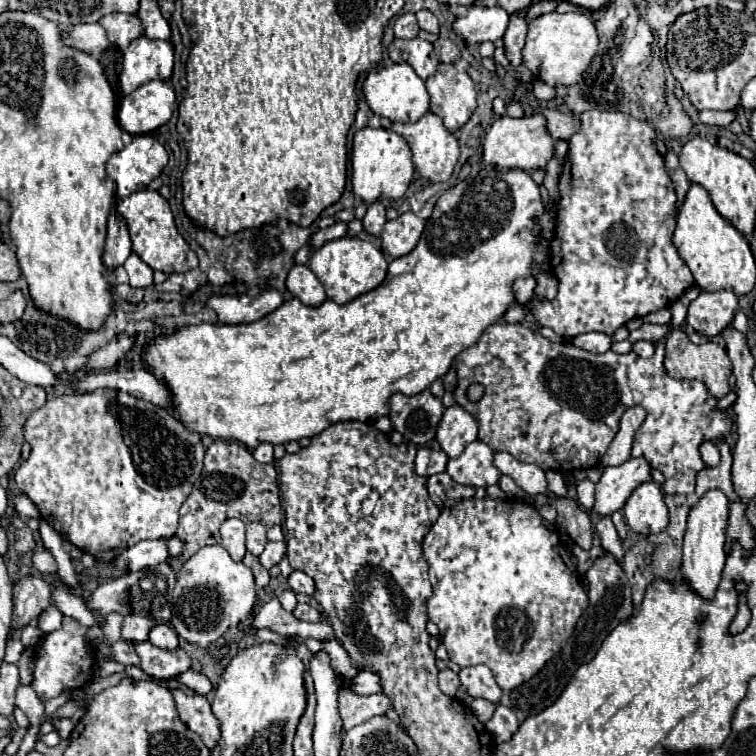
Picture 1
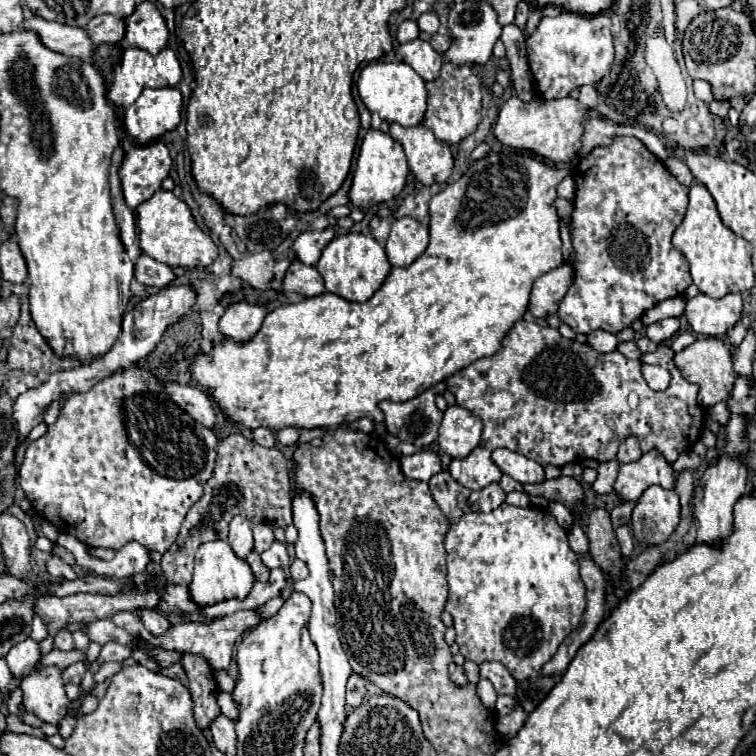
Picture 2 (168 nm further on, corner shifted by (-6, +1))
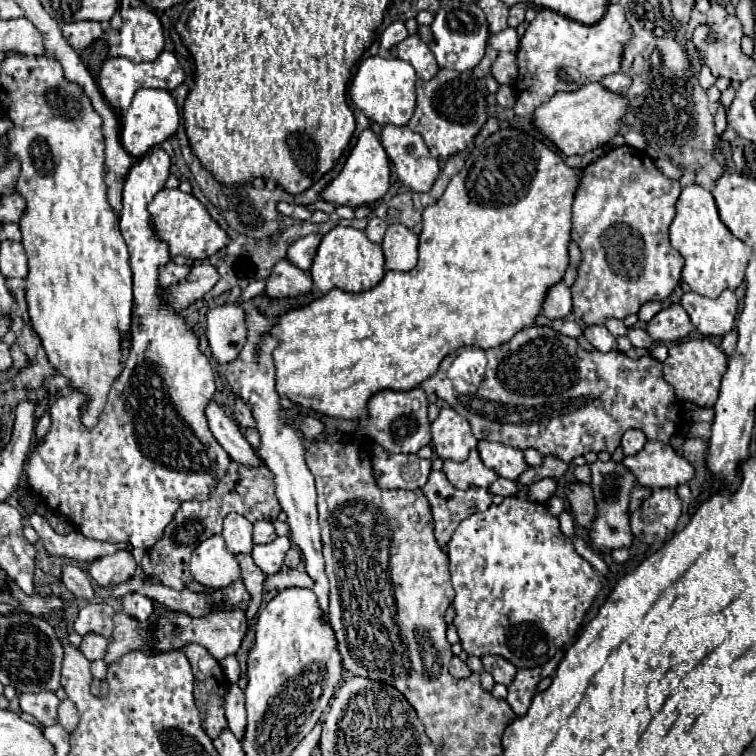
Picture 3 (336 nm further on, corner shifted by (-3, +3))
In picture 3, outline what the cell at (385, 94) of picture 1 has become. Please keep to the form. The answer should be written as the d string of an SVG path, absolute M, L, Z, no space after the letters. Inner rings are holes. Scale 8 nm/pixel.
M368 56L358 64L350 84L350 98L372 122L378 122L380 126L406 126L416 110L416 72L412 64L400 58Z

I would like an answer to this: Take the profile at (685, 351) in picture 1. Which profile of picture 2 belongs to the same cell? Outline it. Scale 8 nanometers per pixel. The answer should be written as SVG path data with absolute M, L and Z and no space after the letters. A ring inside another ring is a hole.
M699 338L681 352L675 354L675 366L681 370L681 376L699 386L699 404L711 408L717 402L727 400L729 390L735 382L735 372L731 364L731 350L719 338Z

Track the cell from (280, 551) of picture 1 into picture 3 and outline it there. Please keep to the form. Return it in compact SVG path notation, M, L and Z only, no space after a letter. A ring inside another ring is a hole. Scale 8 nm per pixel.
M286 536L276 538L270 544L264 546L254 546L252 550L252 558L256 562L256 566L264 572L264 574L276 574L282 564L284 564L284 554L290 550L290 540Z

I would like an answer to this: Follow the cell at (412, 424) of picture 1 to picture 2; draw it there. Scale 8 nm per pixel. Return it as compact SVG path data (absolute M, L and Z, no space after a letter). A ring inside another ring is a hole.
M425 390L407 402L383 400L379 402L379 408L385 414L389 434L397 436L399 440L411 442L417 448L425 448L437 440L443 412L439 412L435 406L433 390Z

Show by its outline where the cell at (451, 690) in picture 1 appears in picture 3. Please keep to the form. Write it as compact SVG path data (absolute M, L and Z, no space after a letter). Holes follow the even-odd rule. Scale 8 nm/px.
M454 656L452 662L450 662L450 674L452 674L454 678L468 678L472 672L468 670L466 662L462 662L458 656Z

